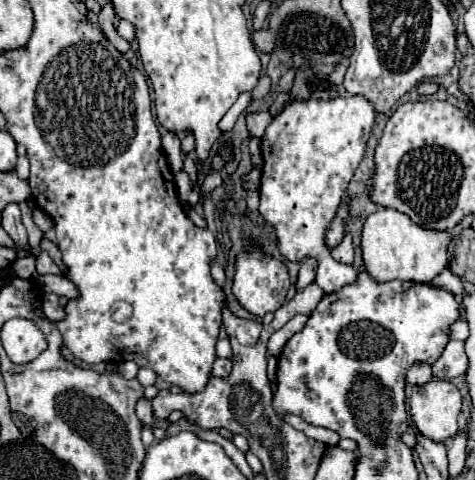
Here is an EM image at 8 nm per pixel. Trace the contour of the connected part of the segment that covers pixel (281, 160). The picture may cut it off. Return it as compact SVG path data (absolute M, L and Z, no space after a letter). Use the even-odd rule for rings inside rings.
M337 96L333 100L289 102L269 122L261 140L263 178L259 214L273 226L279 252L291 262L315 256L318 262L315 284L325 292L337 292L357 278L357 270L335 262L323 244L325 230L335 218L341 198L365 154L375 110L361 96ZM281 136L287 140L281 144Z

